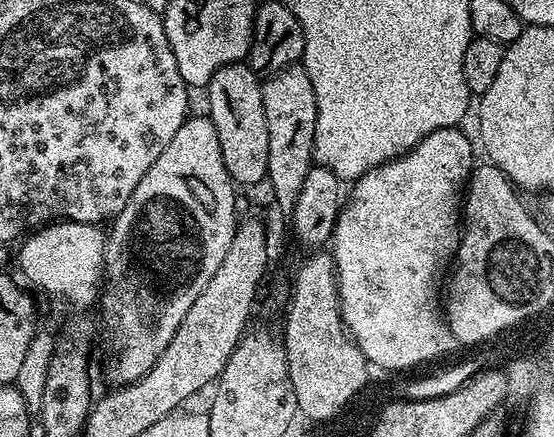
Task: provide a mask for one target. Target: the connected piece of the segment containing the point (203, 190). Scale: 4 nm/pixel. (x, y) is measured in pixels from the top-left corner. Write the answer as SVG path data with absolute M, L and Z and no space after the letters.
M190 115L180 131L172 135L172 143L164 147L164 155L148 167L124 211L113 218L106 238L104 273L107 284L110 283L110 295L104 305L104 317L107 331L114 336L114 358L106 373L115 386L139 381L154 366L164 347L172 343L172 335L176 335L176 329L184 323L184 315L188 315L200 291L212 283L212 275L216 275L220 263L224 263L234 230L240 224L240 216L234 210L234 191L236 184L225 169L216 127L209 116Z

